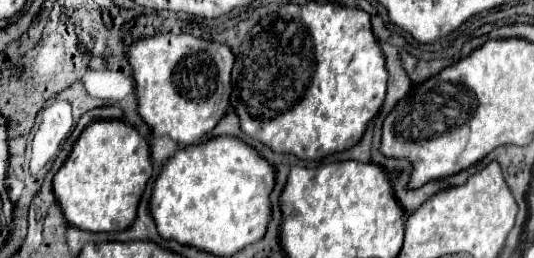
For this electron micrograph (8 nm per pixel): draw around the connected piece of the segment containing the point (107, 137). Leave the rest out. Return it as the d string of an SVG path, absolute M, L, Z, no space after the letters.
M99 119L85 127L69 157L53 177L53 193L71 227L83 231L123 231L137 215L137 203L151 177L149 143L119 119Z

